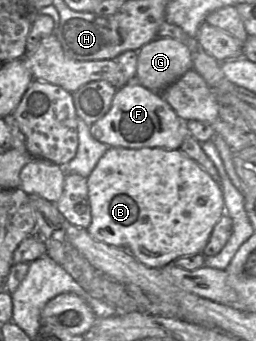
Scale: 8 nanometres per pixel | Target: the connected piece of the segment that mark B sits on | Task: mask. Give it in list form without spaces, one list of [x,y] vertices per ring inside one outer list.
[[[111,147],[87,177],[87,185],[91,206],[88,232],[98,241],[127,249],[148,267],[162,268],[181,256],[202,253],[215,224],[225,214],[219,183],[180,149]]]

